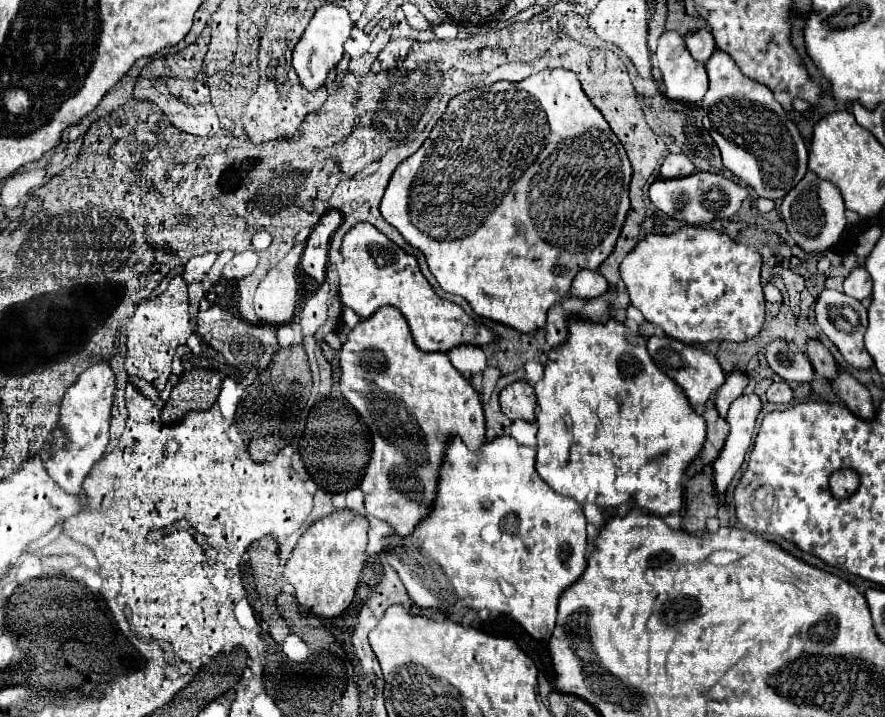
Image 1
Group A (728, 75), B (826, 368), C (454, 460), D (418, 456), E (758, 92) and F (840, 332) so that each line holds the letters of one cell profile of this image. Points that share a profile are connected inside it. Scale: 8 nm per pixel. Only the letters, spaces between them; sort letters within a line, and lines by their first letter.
A E
B
C
D
F

